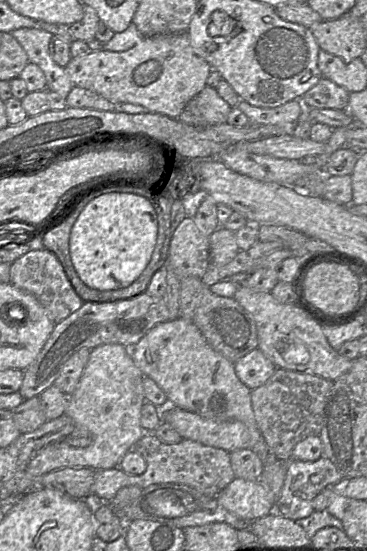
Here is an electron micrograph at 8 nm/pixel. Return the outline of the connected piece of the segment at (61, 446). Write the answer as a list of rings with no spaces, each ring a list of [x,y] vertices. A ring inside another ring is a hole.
[[[104,344],[91,349],[89,360],[82,373],[78,386],[69,396],[65,414],[74,422],[71,437],[91,436],[92,442],[87,447],[73,447],[65,440],[57,441],[45,446],[35,453],[25,465],[26,471],[34,477],[41,477],[61,468],[90,468],[105,470],[118,467],[123,456],[133,449],[134,445],[145,434],[140,424],[141,409],[146,402],[143,380],[144,374],[135,365],[130,349],[121,344]]]

